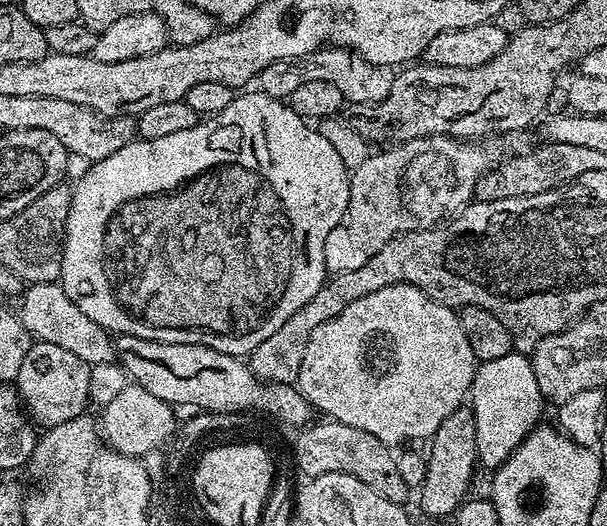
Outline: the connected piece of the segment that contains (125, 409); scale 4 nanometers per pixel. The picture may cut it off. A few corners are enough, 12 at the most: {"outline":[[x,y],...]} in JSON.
{"outline":[[131,384],[103,407],[106,446],[135,459],[173,434],[174,407]]}

